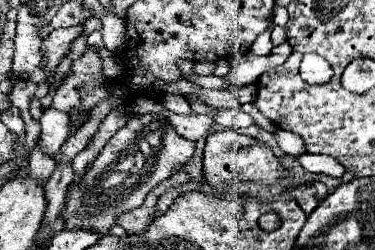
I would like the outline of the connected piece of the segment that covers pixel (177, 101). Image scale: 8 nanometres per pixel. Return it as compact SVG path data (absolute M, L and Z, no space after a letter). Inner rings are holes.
M164 94L162 96L162 104L174 112L174 114L180 114L180 116L190 116L192 110L190 110L190 104L186 102L184 96L176 96L176 94Z

